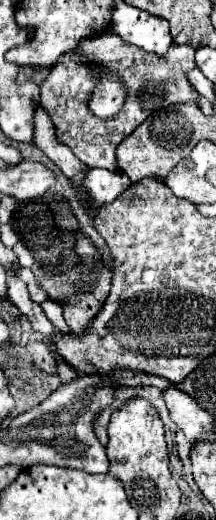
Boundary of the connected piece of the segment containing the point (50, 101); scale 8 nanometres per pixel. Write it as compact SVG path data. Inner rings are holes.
M106 30L104 34L100 34L100 38L86 38L84 42L80 42L80 54L64 54L64 58L60 58L60 62L56 62L56 66L52 66L48 78L42 82L40 86L40 106L48 112L54 128L56 128L56 138L66 144L74 156L84 162L88 168L106 168L110 172L118 172L118 164L116 164L116 148L118 144L132 134L146 118L148 114L166 108L170 104L178 104L178 102L196 102L198 92L190 86L186 72L196 68L194 64L194 48L192 46L178 46L172 44L166 56L156 56L152 52L144 52L132 44L126 44L116 32ZM84 62L100 62L100 66L108 66L108 70L112 70L112 74L116 74L126 90L128 90L128 98L124 100L124 106L120 108L120 114L116 114L116 118L96 118L90 110L88 110L88 94L92 94L92 76L88 74L88 66L84 66Z

